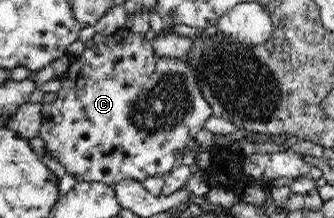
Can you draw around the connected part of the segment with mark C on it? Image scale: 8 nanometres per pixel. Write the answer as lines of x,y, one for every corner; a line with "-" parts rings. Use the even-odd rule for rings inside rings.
124,28
112,35
106,36
104,42
86,48
78,57
72,58
68,72
61,78
61,89
52,96
51,100
44,102
42,106
42,124
39,130
39,136
42,137
46,145
46,152
60,161
60,164
66,168
66,172
70,172
77,182
103,182
109,185
115,185
124,179
134,179
140,182
150,178
150,176
164,176
169,173
175,166
180,164
182,156
176,159
178,153
184,154
188,142
196,138
196,134
202,130
204,122
213,115
213,110
207,100
202,96
198,81
194,71
190,69
190,65
185,60
179,58
164,58
154,53
152,44
142,34
134,34

